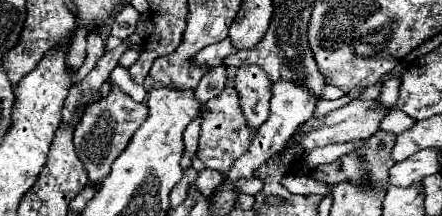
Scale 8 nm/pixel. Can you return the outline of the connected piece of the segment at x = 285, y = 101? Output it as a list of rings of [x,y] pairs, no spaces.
[[[280,79],[278,83],[272,83],[272,99],[270,99],[270,117],[266,119],[266,123],[260,125],[256,137],[252,139],[250,149],[232,165],[232,169],[226,173],[228,181],[236,181],[238,177],[254,177],[254,171],[266,163],[266,159],[270,159],[272,155],[280,153],[288,139],[292,137],[292,133],[298,129],[298,125],[302,125],[304,121],[308,121],[314,115],[316,109],[316,101],[314,95],[310,95],[310,91],[306,91],[306,87],[298,87],[298,83],[286,83],[286,79]]]

